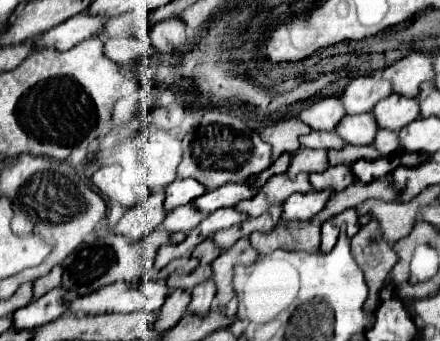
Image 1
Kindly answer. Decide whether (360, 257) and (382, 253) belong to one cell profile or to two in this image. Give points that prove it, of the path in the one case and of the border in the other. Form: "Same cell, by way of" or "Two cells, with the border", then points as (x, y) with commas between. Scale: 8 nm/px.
Same cell, by way of (371, 258)

